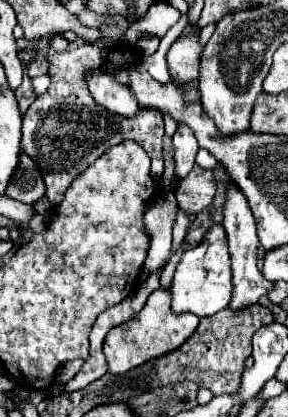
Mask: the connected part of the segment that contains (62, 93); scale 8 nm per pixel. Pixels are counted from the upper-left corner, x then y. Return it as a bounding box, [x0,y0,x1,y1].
[21,43,163,207]

